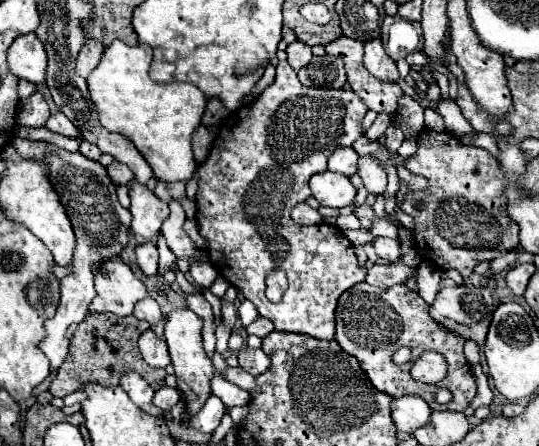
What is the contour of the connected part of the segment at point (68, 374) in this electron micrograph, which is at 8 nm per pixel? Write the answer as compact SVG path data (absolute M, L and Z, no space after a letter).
M87 314L83 324L79 324L77 332L71 338L69 356L63 362L63 366L57 370L57 376L53 378L49 392L53 396L65 398L67 394L81 390L85 384L103 384L105 388L117 386L119 376L125 370L139 372L149 384L161 382L167 372L163 368L147 366L147 362L141 358L137 348L137 340L147 328L151 328L151 324L137 320L135 316L121 318L115 314Z

